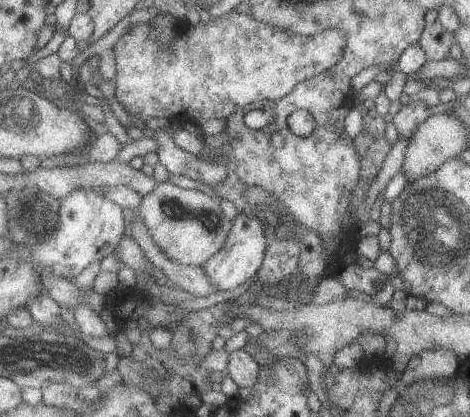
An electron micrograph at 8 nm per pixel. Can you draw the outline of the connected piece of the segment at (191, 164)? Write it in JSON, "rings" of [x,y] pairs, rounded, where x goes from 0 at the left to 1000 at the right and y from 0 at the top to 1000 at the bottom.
{"rings":[[[338,312],[330,319],[330,333],[340,343],[334,365],[338,388],[362,415],[428,434],[449,448],[470,444],[481,427],[474,393],[389,362],[372,348],[355,314]]]}

